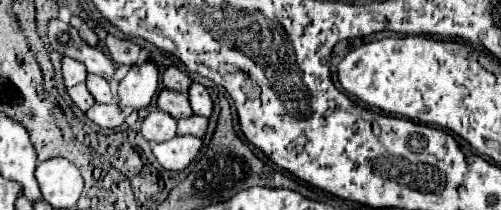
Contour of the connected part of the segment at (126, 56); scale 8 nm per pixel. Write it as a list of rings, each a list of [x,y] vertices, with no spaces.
[[[107,35],[105,45],[107,45],[107,49],[109,49],[109,53],[111,53],[111,57],[113,57],[115,63],[129,65],[129,67],[137,61],[139,51],[141,51],[141,47],[137,43],[127,41],[127,39],[119,39],[115,35]]]

